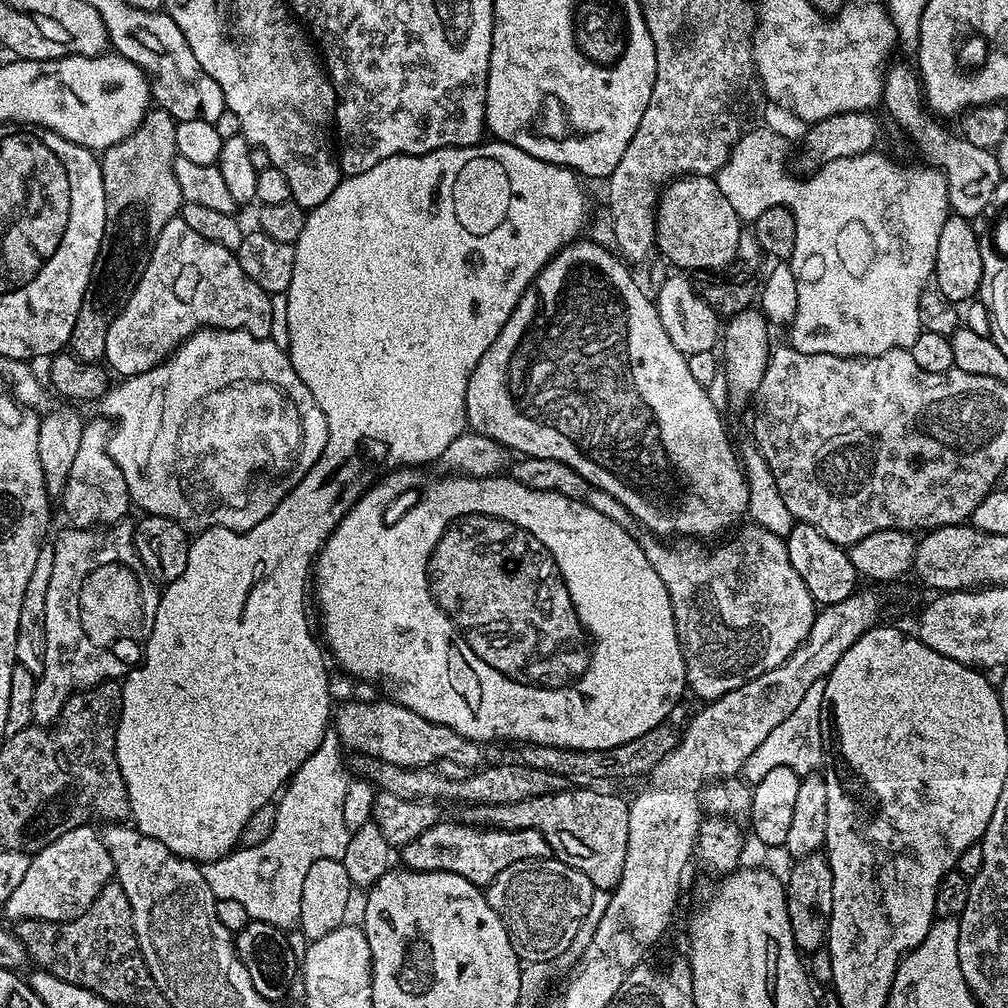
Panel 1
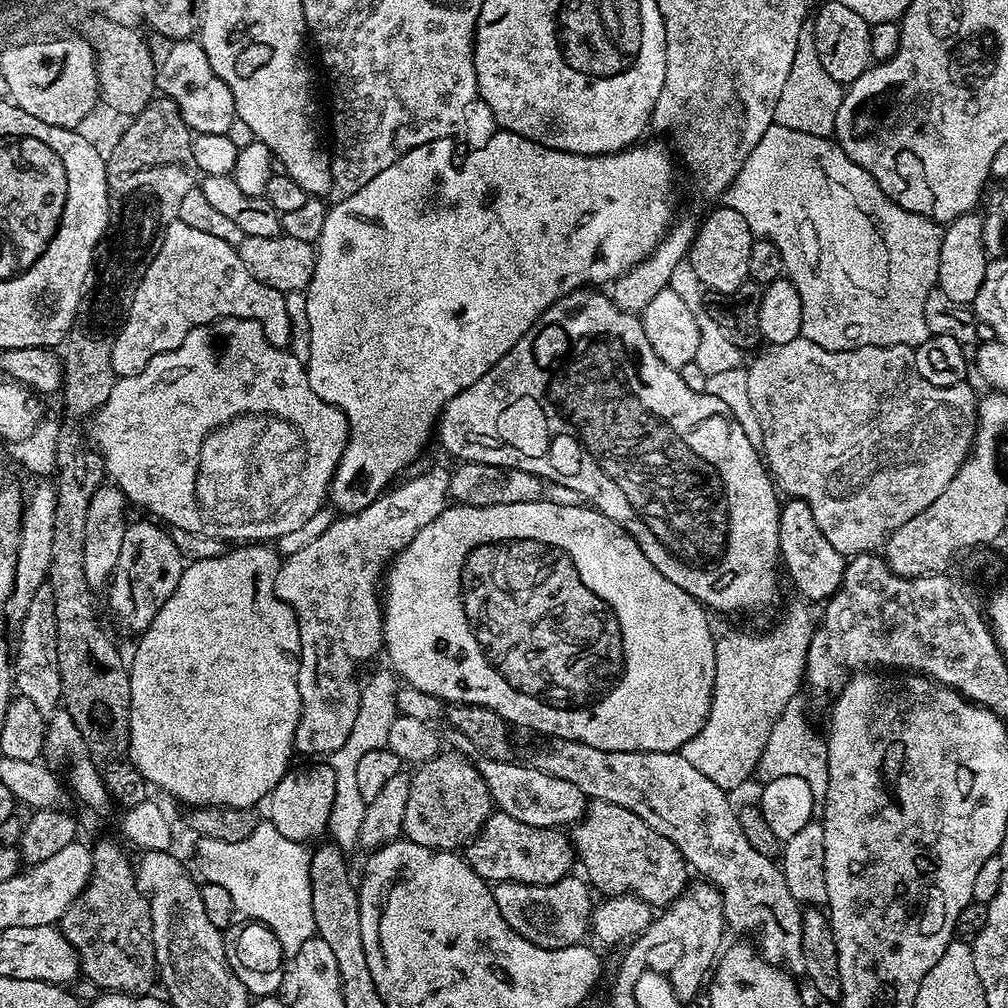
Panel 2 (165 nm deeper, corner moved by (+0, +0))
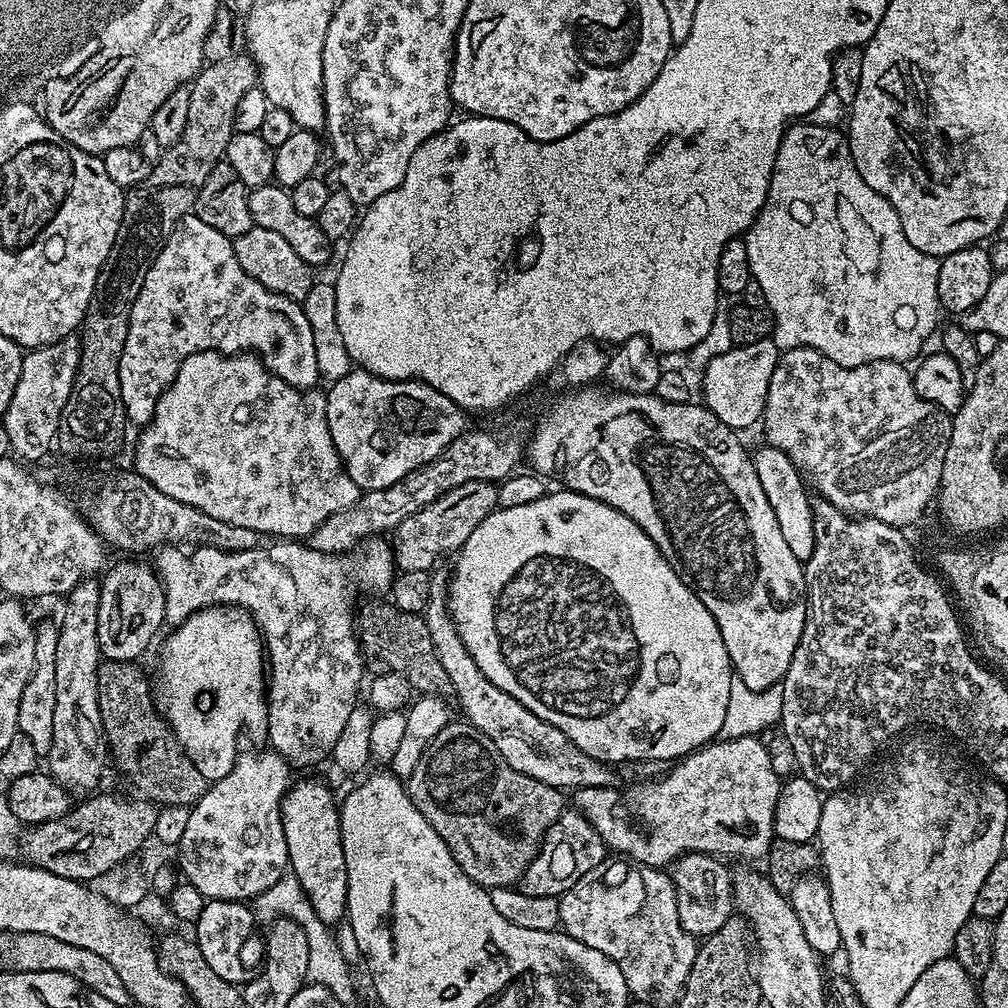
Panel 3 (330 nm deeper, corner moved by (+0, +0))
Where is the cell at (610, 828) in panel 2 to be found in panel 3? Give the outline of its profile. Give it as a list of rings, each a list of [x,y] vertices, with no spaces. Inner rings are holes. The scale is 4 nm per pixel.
[[[688,852],[685,856],[679,856],[670,865],[670,875],[678,900],[678,918],[682,926],[690,935],[703,938],[714,934],[714,930],[722,930],[722,926],[734,915],[732,903],[732,872],[727,868],[723,859],[715,856],[707,856],[704,852]]]

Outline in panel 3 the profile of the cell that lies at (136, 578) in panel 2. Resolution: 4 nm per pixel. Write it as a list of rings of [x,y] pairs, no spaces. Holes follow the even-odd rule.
[[[124,562],[103,573],[96,637],[104,660],[139,661],[164,623],[164,588],[159,575],[148,568]]]

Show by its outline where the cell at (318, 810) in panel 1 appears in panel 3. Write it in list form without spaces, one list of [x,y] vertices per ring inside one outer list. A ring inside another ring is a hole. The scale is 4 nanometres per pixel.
[[[286,874],[270,890],[266,890],[254,901],[254,911],[261,921],[272,922],[277,917],[292,919],[302,928],[306,934],[307,945],[309,946],[309,968],[307,979],[314,984],[321,984],[331,994],[337,998],[338,1002],[345,1006],[351,1006],[356,1000],[356,988],[352,985],[352,972],[349,962],[345,960],[339,952],[339,946],[336,943],[333,933],[328,933],[329,927],[319,920],[306,894],[303,892],[299,880],[293,874]]]

